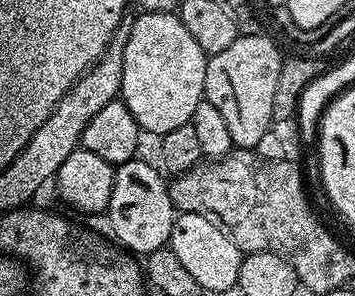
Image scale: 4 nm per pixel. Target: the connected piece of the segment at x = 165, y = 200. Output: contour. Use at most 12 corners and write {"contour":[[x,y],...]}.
{"contour":[[147,160],[116,164],[109,227],[137,257],[168,244],[166,176]]}

